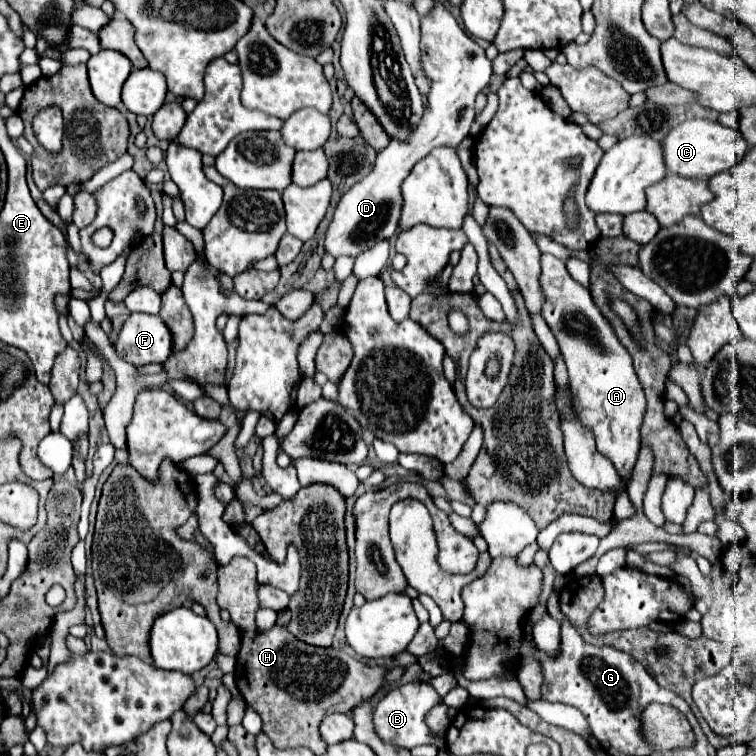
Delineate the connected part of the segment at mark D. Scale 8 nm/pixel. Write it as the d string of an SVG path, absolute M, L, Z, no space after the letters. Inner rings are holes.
M434 4L434 10L422 18L422 66L432 80L428 92L428 106L418 130L408 136L408 142L392 140L384 148L372 172L356 182L338 202L334 220L326 232L326 252L334 258L356 256L368 250L376 240L392 238L396 232L396 222L400 218L400 182L410 174L414 164L424 158L432 148L448 146L458 150L460 142L468 136L474 122L474 98L490 82L492 62L486 58L484 48L480 48L454 20L454 16L442 6Z

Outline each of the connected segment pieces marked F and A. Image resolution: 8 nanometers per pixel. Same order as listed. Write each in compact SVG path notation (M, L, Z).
M130 314L130 318L124 322L118 342L114 344L116 352L120 358L134 366L146 366L146 364L164 364L168 356L172 354L172 336L166 324L162 322L160 316L148 316L148 314Z
M542 254L540 282L546 296L542 318L556 336L568 366L574 410L582 426L592 432L596 450L614 464L622 478L630 478L638 460L640 426L646 410L646 398L636 378L632 358L620 344L610 322L592 302L590 292L568 274L564 260Z

